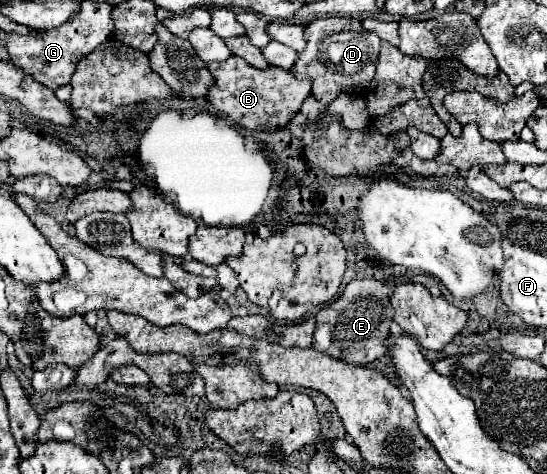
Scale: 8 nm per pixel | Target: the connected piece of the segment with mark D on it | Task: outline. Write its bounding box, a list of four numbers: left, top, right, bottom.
[292,17,380,105]

